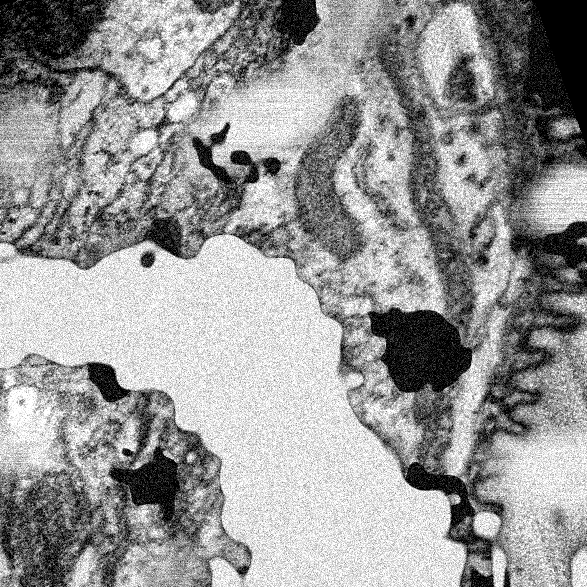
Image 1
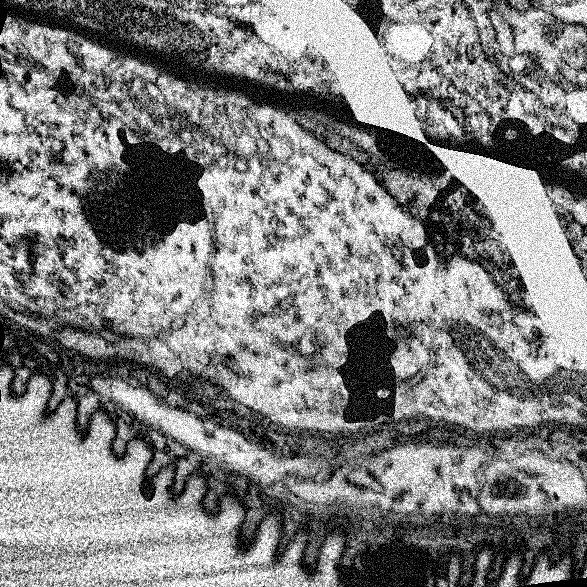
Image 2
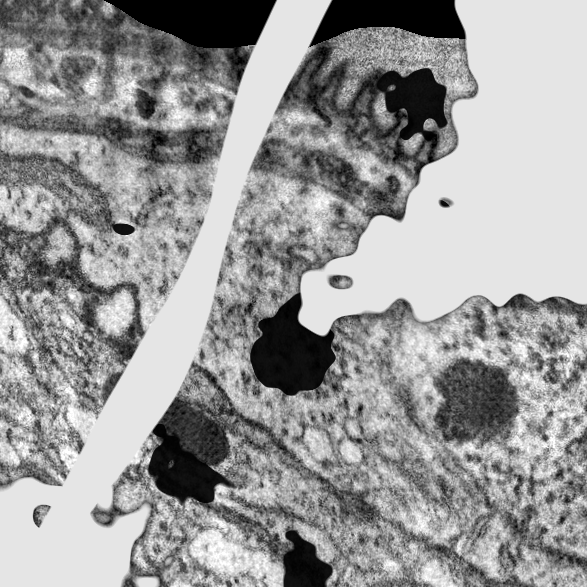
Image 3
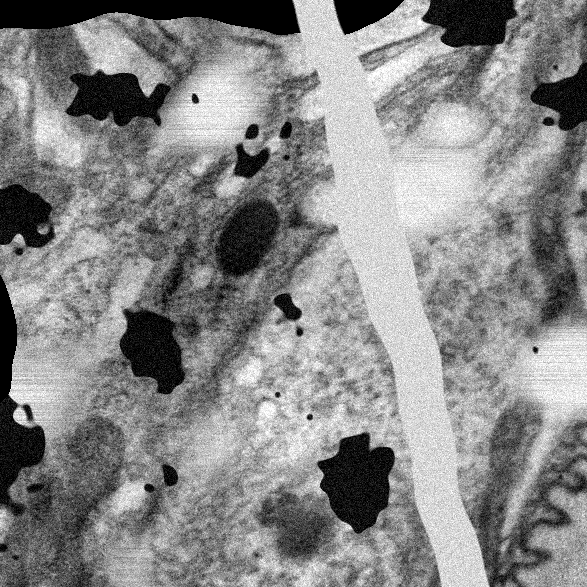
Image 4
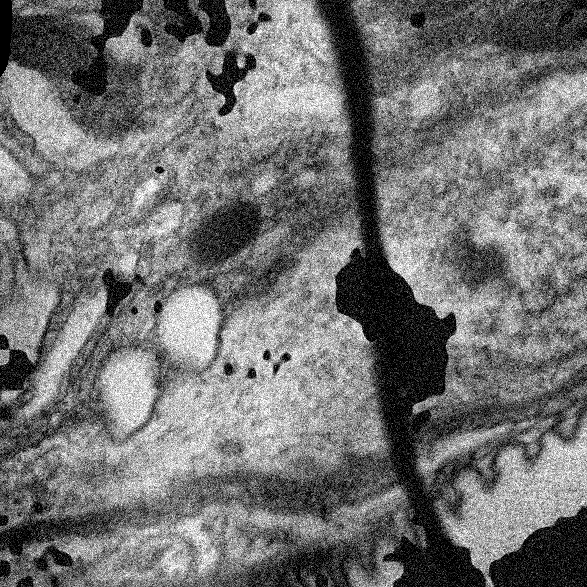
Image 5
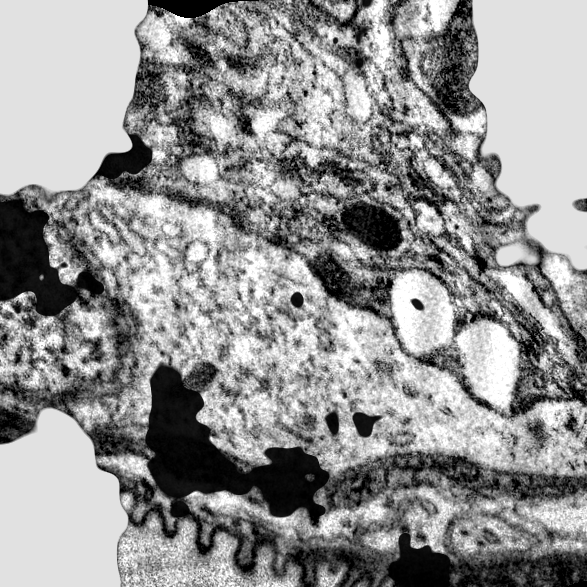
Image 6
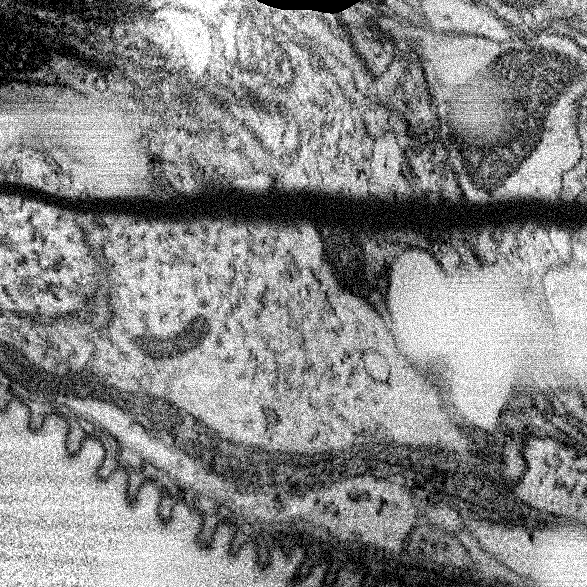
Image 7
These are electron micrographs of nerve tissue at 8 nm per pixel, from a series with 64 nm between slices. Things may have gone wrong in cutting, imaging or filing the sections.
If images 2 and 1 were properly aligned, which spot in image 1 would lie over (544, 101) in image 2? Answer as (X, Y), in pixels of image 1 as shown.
(77, 169)

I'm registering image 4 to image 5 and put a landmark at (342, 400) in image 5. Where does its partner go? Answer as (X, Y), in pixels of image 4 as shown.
(474, 316)

